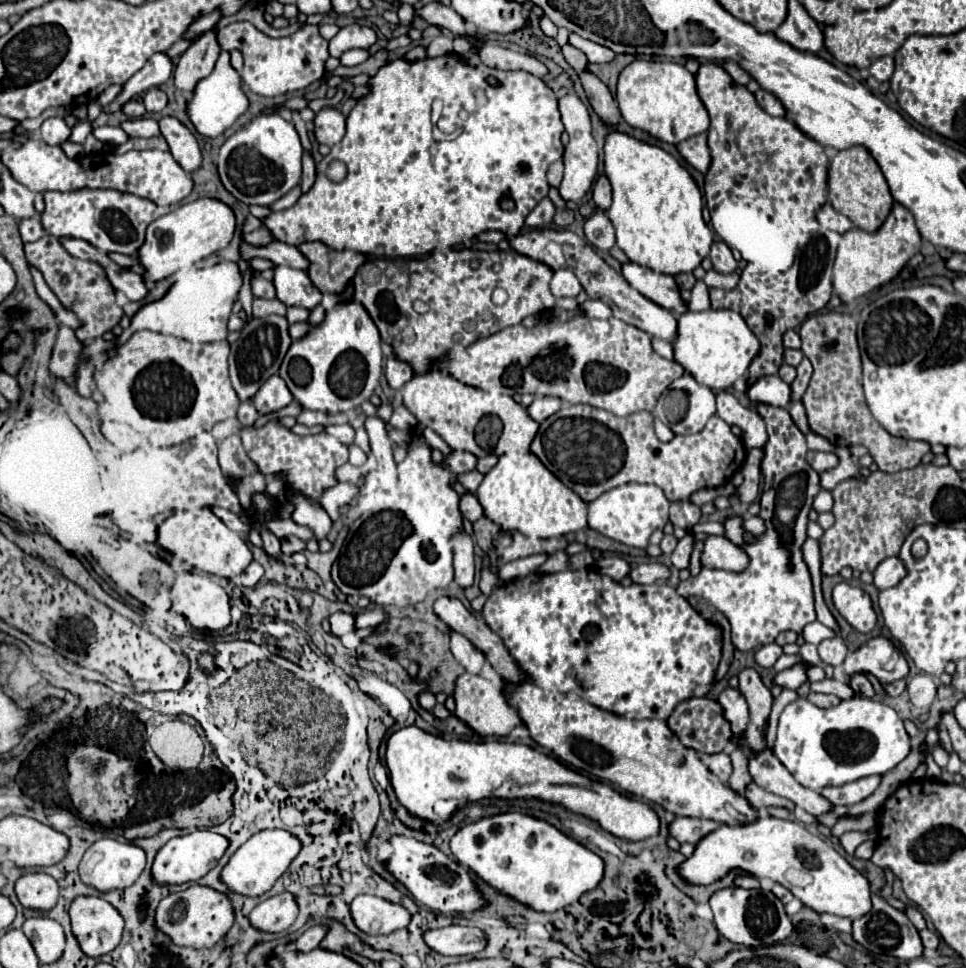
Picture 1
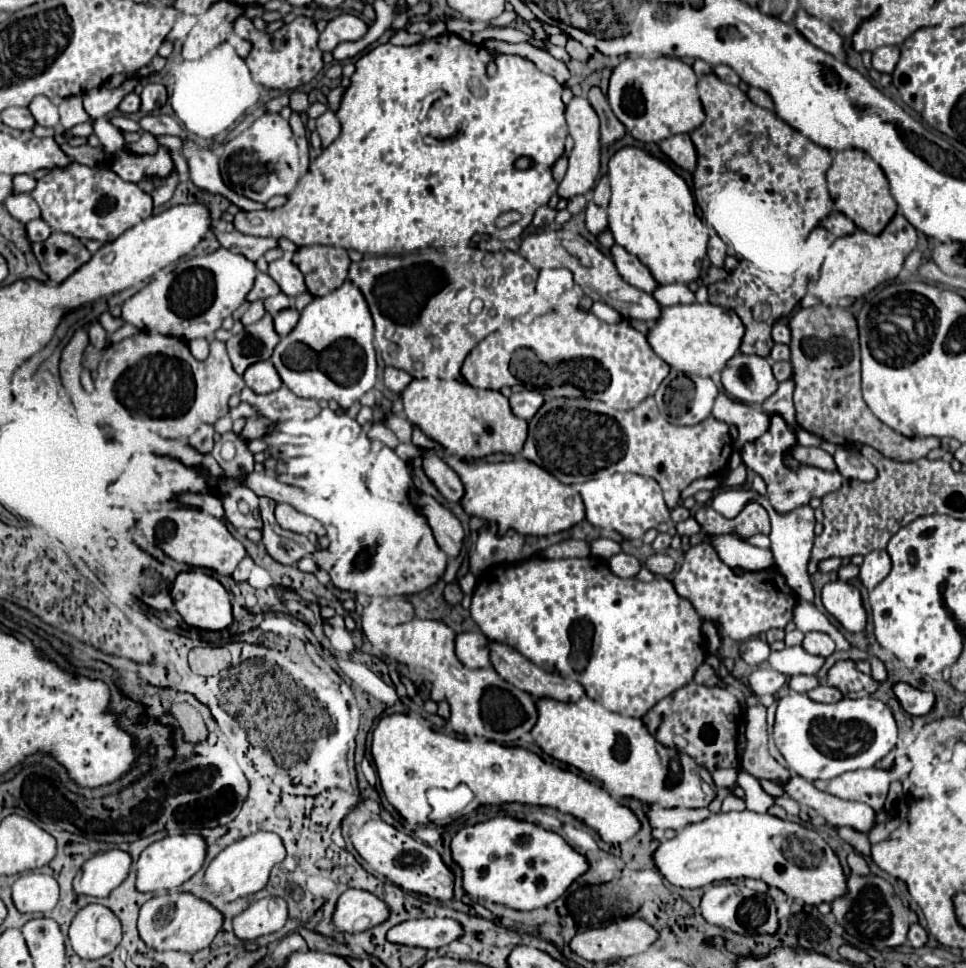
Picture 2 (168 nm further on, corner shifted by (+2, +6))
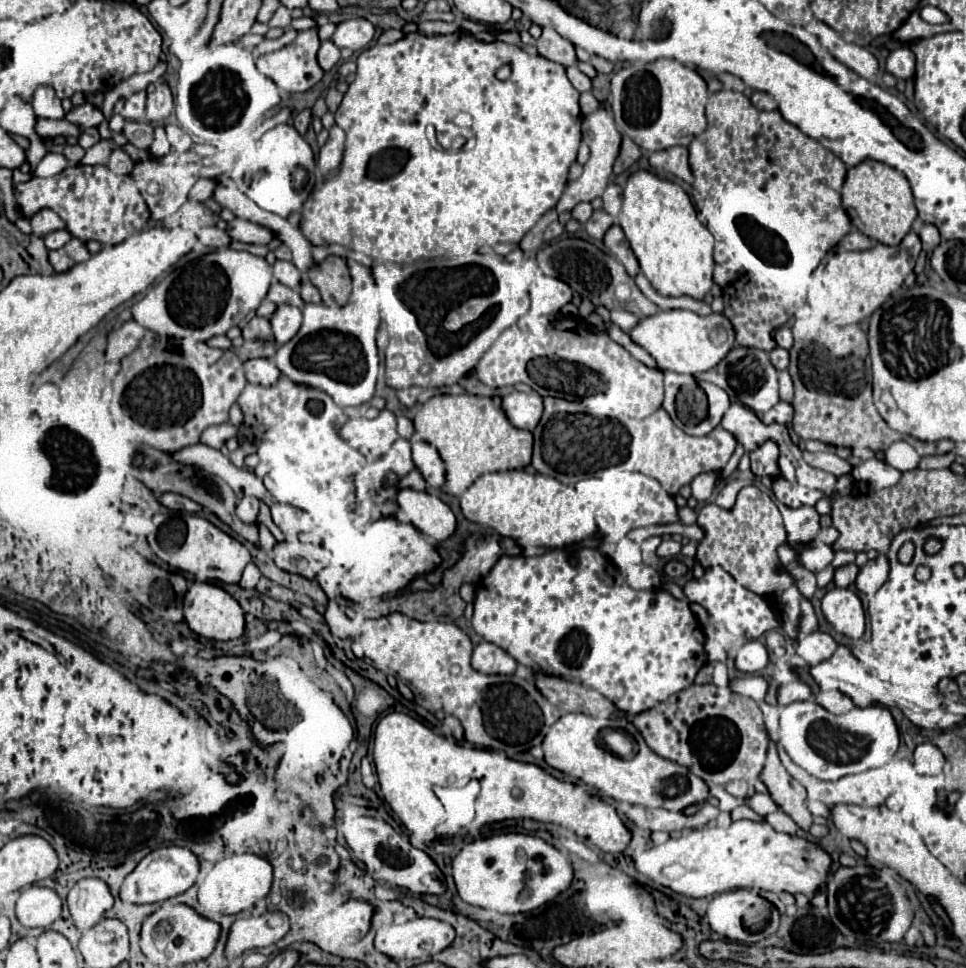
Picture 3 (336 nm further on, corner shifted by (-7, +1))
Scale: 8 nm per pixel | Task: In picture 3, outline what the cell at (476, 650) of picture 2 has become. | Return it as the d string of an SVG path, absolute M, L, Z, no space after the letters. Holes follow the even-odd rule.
M480 643L474 647L474 655L472 655L472 667L476 671L482 671L482 673L492 673L492 675L498 675L498 673L504 673L504 675L512 675L516 671L516 661L504 653L500 647L492 645L492 643Z

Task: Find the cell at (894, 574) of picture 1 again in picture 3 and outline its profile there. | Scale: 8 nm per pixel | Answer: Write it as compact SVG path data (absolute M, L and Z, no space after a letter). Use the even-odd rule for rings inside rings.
M880 555L880 557L868 561L868 563L860 569L860 573L858 573L854 585L856 585L856 589L858 589L860 593L864 593L864 595L870 597L870 595L874 595L874 591L878 591L878 587L882 587L882 583L888 579L888 571L890 571L890 565L888 565L886 555Z

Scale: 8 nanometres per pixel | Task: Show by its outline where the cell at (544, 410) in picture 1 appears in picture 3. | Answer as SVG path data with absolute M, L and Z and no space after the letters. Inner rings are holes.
M512 391L500 399L500 407L504 409L508 421L516 429L534 431L538 419L542 417L542 397L538 393L522 393Z

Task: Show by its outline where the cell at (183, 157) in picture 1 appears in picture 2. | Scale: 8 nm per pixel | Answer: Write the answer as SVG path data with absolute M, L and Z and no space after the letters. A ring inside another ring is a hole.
M183 138L183 148L181 148L181 154L183 158L187 160L187 166L189 166L189 174L191 174L191 180L195 182L195 186L211 192L211 194L223 194L225 198L229 198L233 204L237 204L241 210L249 212L249 210L261 210L265 208L263 204L259 202L253 202L245 196L239 196L235 194L233 190L229 190L223 180L221 180L221 174L219 174L219 160L217 156L211 152L211 150L205 150L205 148L199 148L195 146L193 140L189 138Z

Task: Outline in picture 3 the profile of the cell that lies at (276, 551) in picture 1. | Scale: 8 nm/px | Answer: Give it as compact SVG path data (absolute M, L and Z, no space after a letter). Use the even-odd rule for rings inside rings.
M246 497L236 505L236 513L244 523L254 523L258 515L258 499L256 497Z

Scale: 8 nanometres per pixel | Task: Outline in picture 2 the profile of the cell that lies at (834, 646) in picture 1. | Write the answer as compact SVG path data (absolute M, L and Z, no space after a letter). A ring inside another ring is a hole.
M809 632L809 634L805 634L803 648L809 654L827 658L827 656L831 656L835 652L835 642L827 634L823 634L823 632Z

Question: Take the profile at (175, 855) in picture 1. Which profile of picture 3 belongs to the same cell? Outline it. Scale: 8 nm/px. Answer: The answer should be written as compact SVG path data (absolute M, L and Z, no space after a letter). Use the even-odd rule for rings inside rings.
M162 847L162 849L148 853L136 865L136 869L124 879L118 895L122 901L136 903L136 905L166 901L166 899L176 897L176 895L184 893L186 889L190 889L196 881L198 869L200 869L200 865L198 865L198 859L192 851L188 851L184 847Z

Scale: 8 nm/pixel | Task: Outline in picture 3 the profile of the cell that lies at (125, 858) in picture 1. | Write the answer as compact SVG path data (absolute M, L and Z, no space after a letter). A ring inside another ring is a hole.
M80 879L66 897L70 915L78 931L94 927L108 909L112 909L114 899L108 885L102 879Z

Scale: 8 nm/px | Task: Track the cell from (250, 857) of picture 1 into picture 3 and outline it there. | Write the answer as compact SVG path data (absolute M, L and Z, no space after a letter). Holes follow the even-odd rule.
M252 853L232 855L224 857L212 867L204 883L198 887L198 903L202 909L218 911L224 915L236 915L240 911L250 909L258 899L264 899L270 891L270 885L272 885L272 865L264 857Z

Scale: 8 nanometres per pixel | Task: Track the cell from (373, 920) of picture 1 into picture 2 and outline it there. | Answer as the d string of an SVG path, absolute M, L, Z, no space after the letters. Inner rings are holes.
M349 888L341 894L335 914L333 928L337 932L363 932L383 924L389 918L389 908L375 894L359 888Z

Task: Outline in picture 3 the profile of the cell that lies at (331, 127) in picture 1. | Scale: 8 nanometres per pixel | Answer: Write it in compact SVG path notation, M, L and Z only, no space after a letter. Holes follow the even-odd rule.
M334 125L330 129L330 139L318 153L318 169L322 175L338 171L342 163L342 153L344 153L344 139L346 139L344 131L338 125Z

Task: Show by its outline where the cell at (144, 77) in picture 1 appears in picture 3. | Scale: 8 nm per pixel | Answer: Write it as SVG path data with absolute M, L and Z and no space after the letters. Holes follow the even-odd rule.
M84 103L84 105L78 105L72 111L68 111L64 115L64 119L82 127L82 129L86 129L86 127L98 127L104 121L104 115L98 107L90 105L90 103Z

